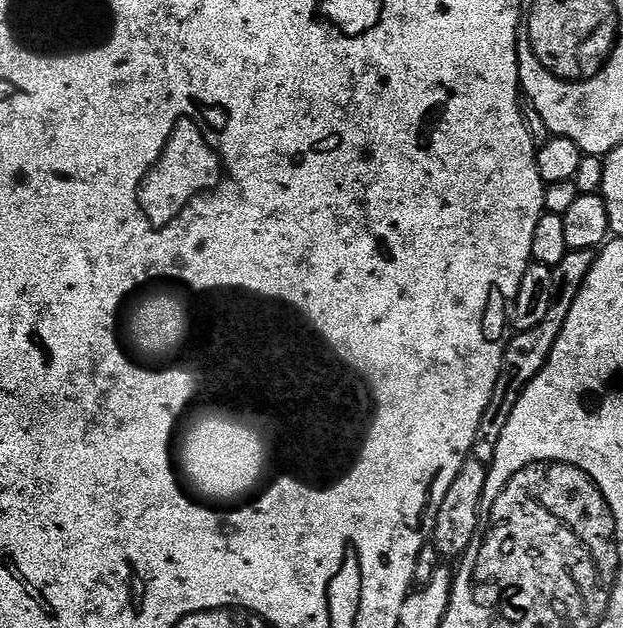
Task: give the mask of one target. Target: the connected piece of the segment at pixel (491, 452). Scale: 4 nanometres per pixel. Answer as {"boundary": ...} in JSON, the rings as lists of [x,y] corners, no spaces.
{"boundary":[[[571,249],[560,259],[560,263],[553,266],[554,270],[554,298],[552,307],[548,307],[548,315],[536,327],[523,333],[515,332],[505,342],[502,354],[502,370],[496,379],[496,387],[492,391],[492,399],[480,419],[480,427],[476,431],[476,439],[472,450],[475,461],[493,461],[496,455],[496,443],[500,439],[500,431],[508,424],[508,415],[512,415],[512,407],[520,399],[520,395],[536,379],[538,372],[548,363],[548,355],[552,355],[552,347],[556,347],[556,339],[560,339],[560,331],[568,319],[568,311],[572,311],[572,303],[576,299],[578,289],[584,287],[584,279],[588,279],[588,271],[594,266],[595,250]]]}

